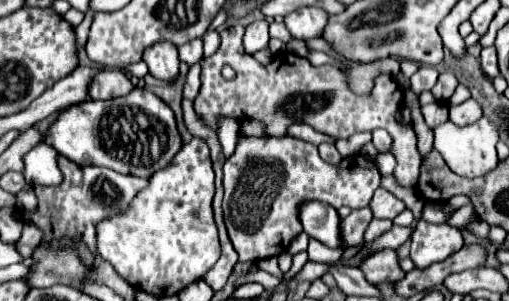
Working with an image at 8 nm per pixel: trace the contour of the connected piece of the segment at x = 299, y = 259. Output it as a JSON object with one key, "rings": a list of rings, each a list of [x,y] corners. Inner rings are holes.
{"rings":[[[300,252],[300,254],[296,254],[294,256],[294,264],[292,264],[292,268],[286,272],[286,276],[284,276],[284,282],[288,282],[288,280],[292,280],[300,270],[302,270],[302,266],[308,262],[308,254],[306,252]]]}

